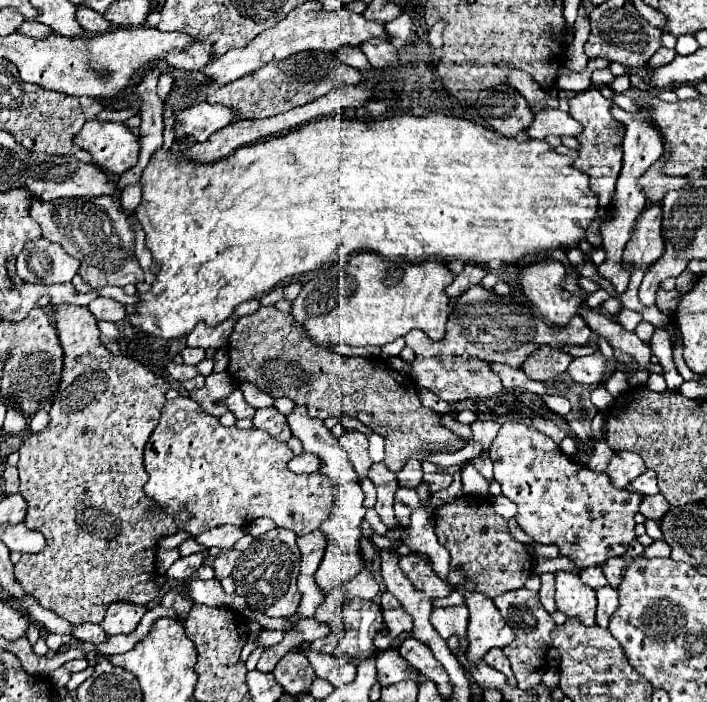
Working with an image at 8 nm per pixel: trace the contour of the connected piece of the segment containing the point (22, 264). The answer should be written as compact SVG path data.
M43 237L29 241L17 257L17 275L27 283L67 283L75 277L77 269L79 261L75 257L65 253L61 245L45 241Z

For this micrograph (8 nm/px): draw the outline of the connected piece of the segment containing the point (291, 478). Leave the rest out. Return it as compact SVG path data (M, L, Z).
M177 397L165 403L161 421L143 449L143 463L149 475L143 491L163 509L163 513L173 517L179 531L187 531L191 535L199 535L225 523L245 527L257 517L271 517L279 527L287 527L297 535L305 535L309 531L315 531L319 523L329 515L329 509L333 509L333 501L337 497L337 487L329 485L317 473L291 473L287 469L291 457L291 449L285 443L269 437L265 431L253 427L247 431L241 431L237 427L223 427L217 417L207 415L193 399Z

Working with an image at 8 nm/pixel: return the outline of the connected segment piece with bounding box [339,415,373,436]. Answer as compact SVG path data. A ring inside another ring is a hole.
M342 415L339 417L340 423L343 425L343 427L347 430L357 430L362 433L365 433L365 435L369 436L373 431L369 429L368 427L365 427L360 421L358 421L355 418L351 418L349 416Z

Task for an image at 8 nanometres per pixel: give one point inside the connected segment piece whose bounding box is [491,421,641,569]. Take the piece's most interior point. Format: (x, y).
(559, 501)

